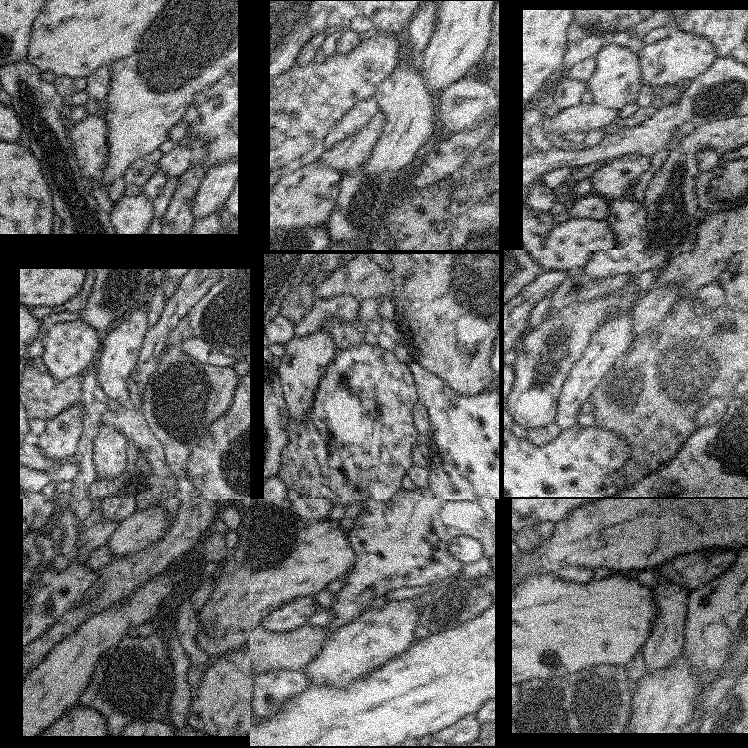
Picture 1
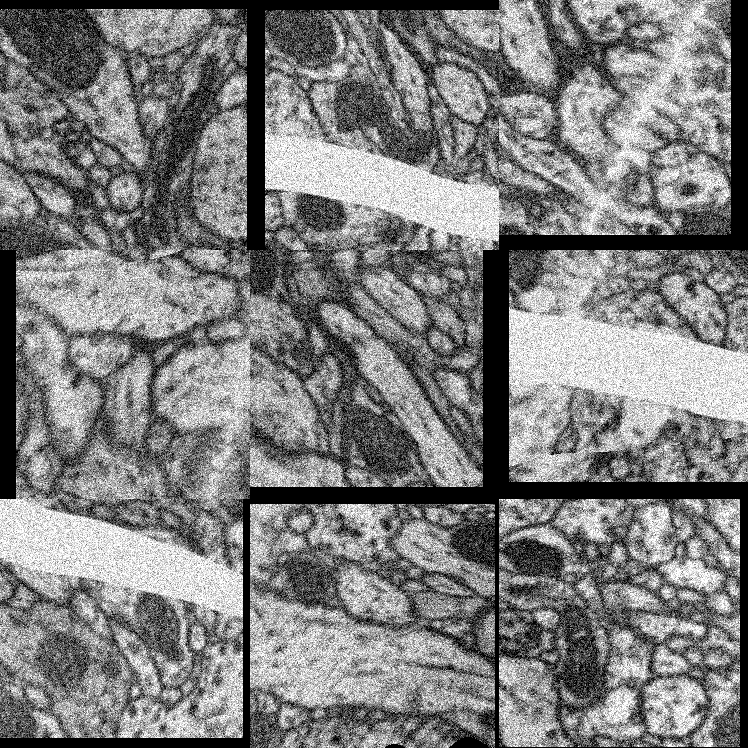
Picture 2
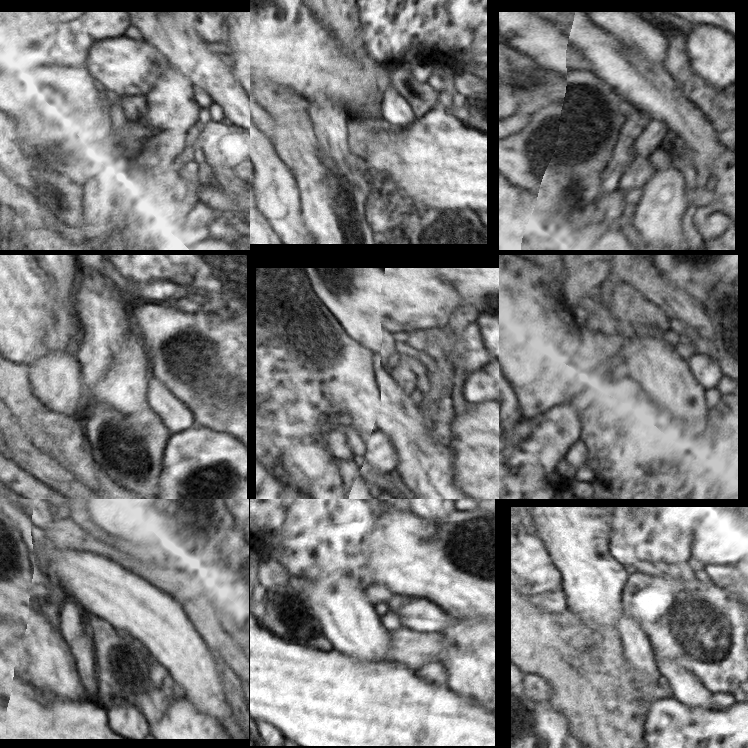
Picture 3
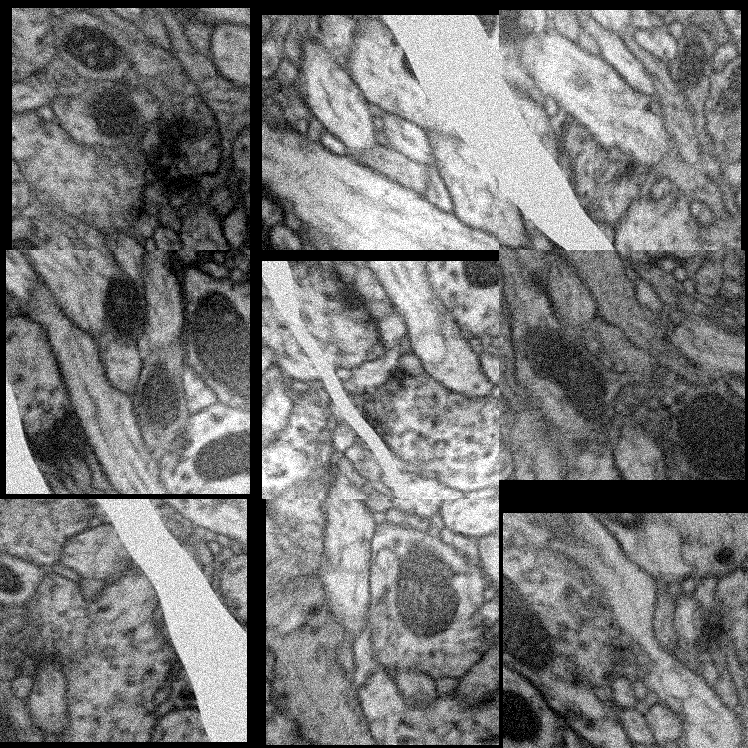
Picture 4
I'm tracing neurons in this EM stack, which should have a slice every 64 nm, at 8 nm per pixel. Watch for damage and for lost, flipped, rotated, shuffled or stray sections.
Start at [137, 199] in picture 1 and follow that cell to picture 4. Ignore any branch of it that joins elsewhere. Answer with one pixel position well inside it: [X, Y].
[668, 724]

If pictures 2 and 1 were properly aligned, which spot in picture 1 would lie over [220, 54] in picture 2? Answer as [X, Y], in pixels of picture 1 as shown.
[14, 87]

